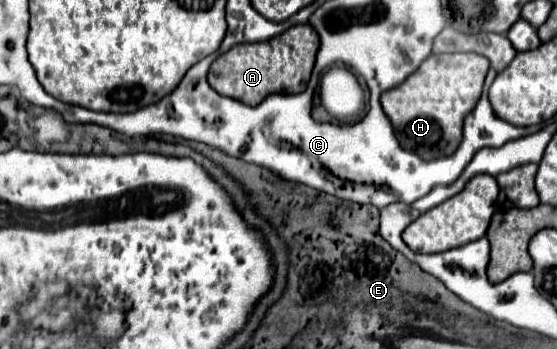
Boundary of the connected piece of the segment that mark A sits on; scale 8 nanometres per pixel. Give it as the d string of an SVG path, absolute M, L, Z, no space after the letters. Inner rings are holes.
M310 24L290 26L286 32L264 42L236 44L212 62L208 72L208 84L218 94L236 98L250 106L258 106L272 92L302 92L310 80L318 46L318 34Z

